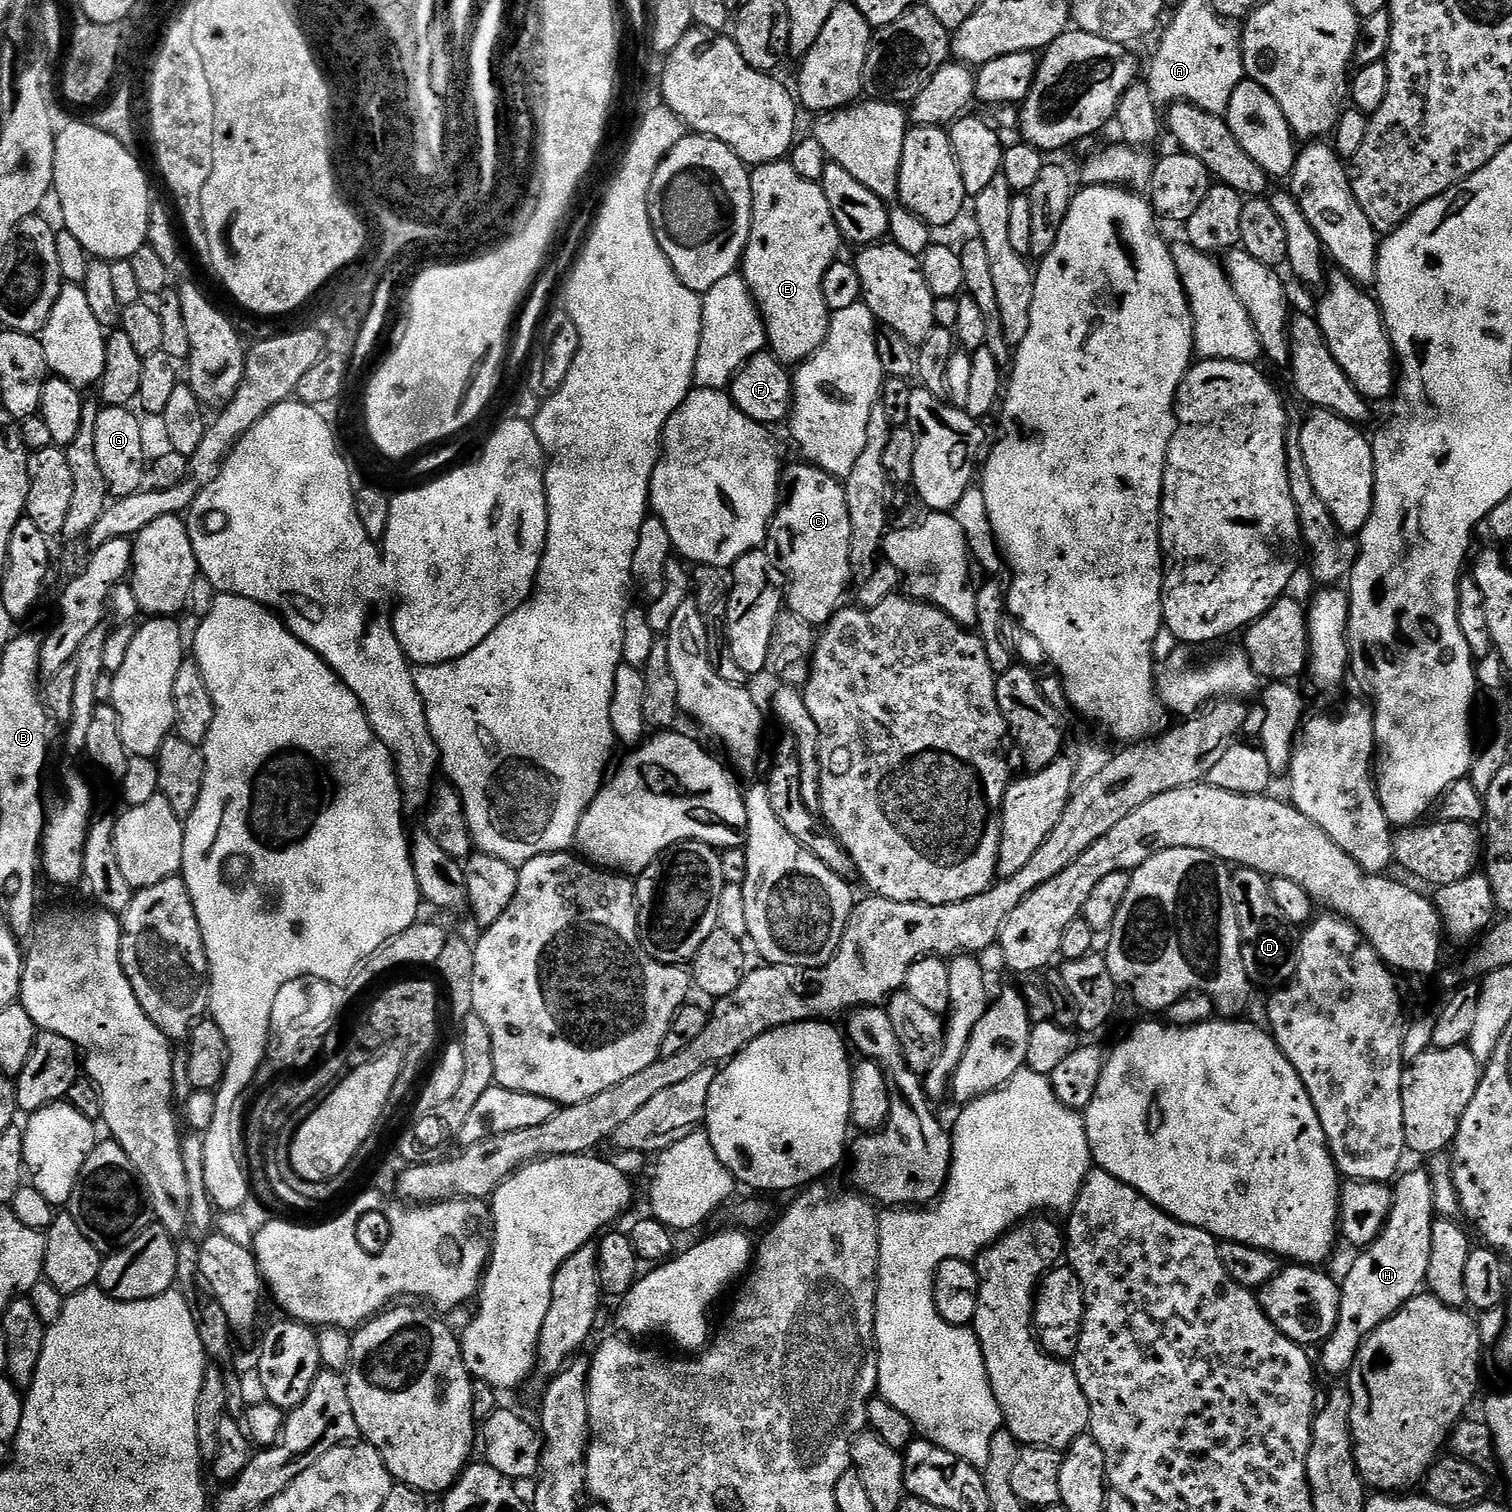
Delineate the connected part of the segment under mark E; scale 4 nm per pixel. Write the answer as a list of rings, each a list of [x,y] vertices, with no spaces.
[[[791,162],[758,164],[750,175],[752,225],[742,275],[760,305],[772,355],[785,366],[799,366],[815,354],[828,333],[830,313],[822,298],[822,278],[841,255],[842,237],[819,183],[802,178]]]

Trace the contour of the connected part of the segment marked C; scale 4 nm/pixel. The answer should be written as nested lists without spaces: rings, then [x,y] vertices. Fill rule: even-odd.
[[[807,462],[799,463],[789,468],[787,465],[780,477],[781,494],[770,525],[770,544],[776,547],[774,559],[784,575],[787,607],[808,624],[824,626],[841,607],[840,599],[848,588],[848,580],[853,579],[850,566],[850,514],[846,510],[843,483],[837,477],[826,474],[826,470]]]

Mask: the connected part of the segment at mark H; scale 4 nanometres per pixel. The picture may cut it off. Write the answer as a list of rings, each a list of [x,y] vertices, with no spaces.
[[[1405,1171],[1403,1175],[1395,1181],[1392,1188],[1392,1209],[1388,1215],[1386,1226],[1382,1230],[1382,1234],[1374,1241],[1370,1247],[1363,1249],[1359,1253],[1360,1256],[1348,1268],[1348,1273],[1345,1274],[1344,1280],[1340,1284],[1340,1313],[1338,1314],[1338,1322],[1334,1326],[1334,1330],[1330,1334],[1330,1338],[1324,1341],[1322,1347],[1319,1349],[1320,1360],[1318,1356],[1318,1364],[1325,1368],[1328,1372],[1341,1372],[1347,1374],[1352,1370],[1352,1363],[1356,1361],[1358,1350],[1364,1345],[1365,1340],[1378,1330],[1378,1326],[1382,1326],[1382,1322],[1386,1322],[1396,1313],[1399,1308],[1402,1308],[1406,1302],[1410,1302],[1418,1293],[1425,1287],[1426,1284],[1426,1270],[1430,1270],[1430,1230],[1432,1229],[1432,1221],[1437,1215],[1436,1207],[1434,1206],[1434,1190],[1432,1189],[1432,1177],[1427,1171],[1424,1172],[1408,1172]]]

